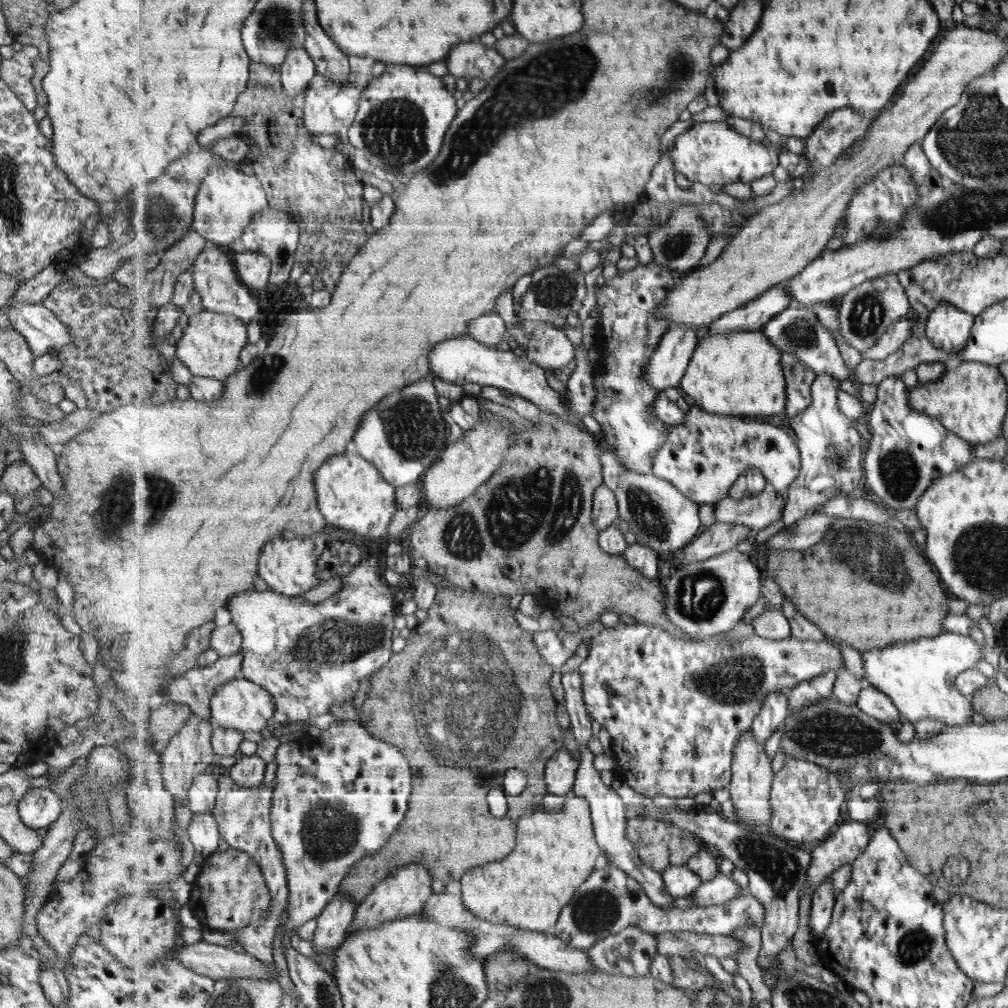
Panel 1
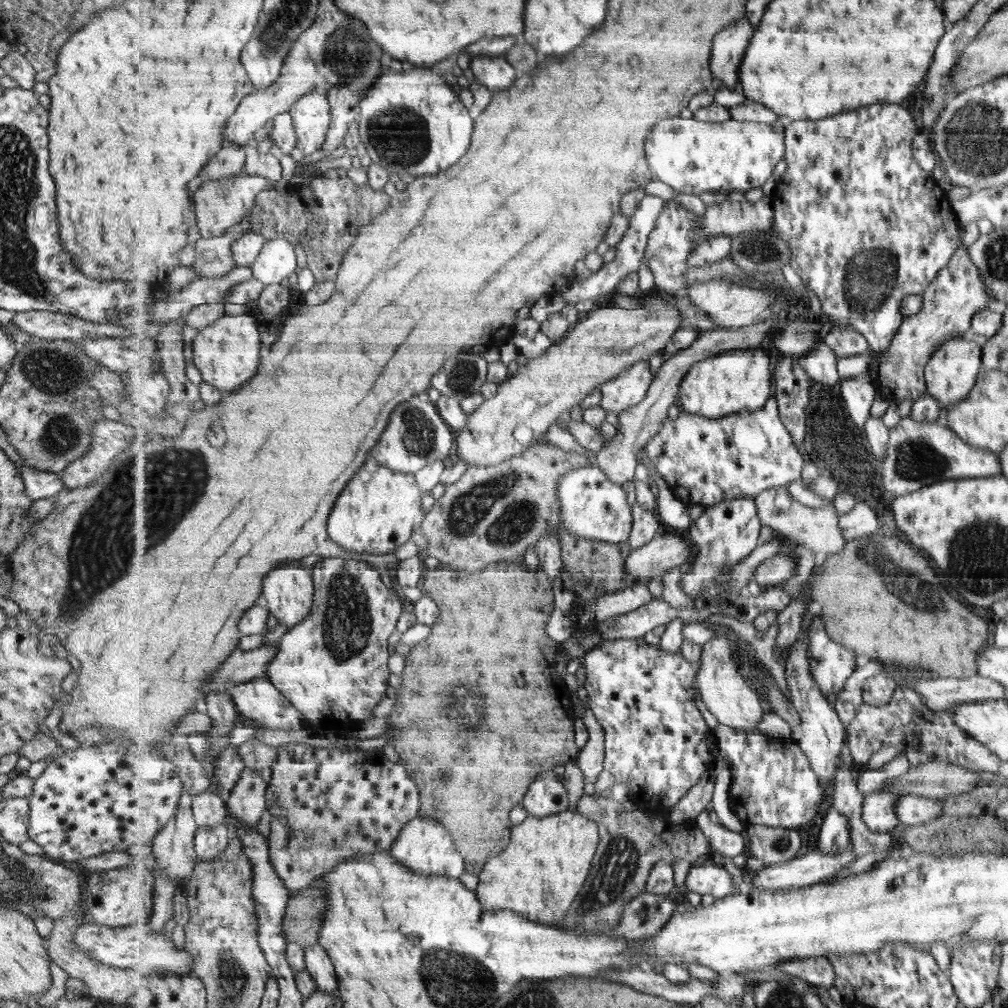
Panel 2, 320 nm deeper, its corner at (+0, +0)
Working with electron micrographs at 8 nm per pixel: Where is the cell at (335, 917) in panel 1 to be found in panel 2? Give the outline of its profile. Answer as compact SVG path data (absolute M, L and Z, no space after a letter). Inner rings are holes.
M321 944L308 947L305 953L306 970L310 973L318 990L333 994L338 990L335 965Z

